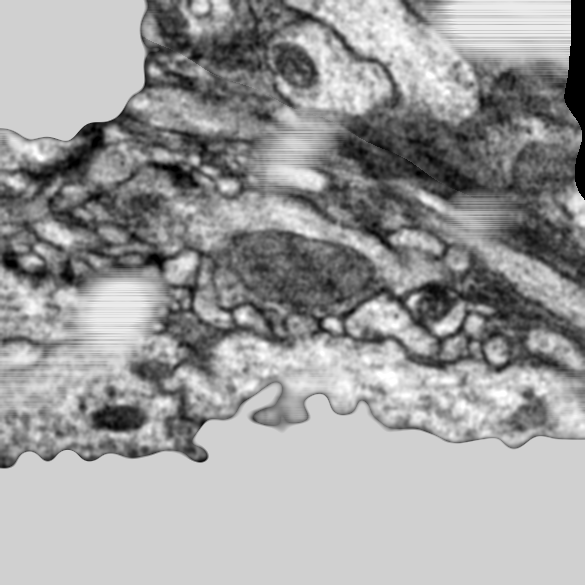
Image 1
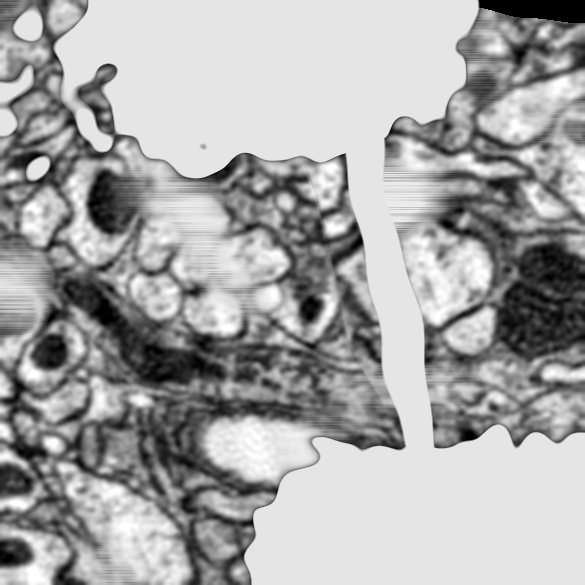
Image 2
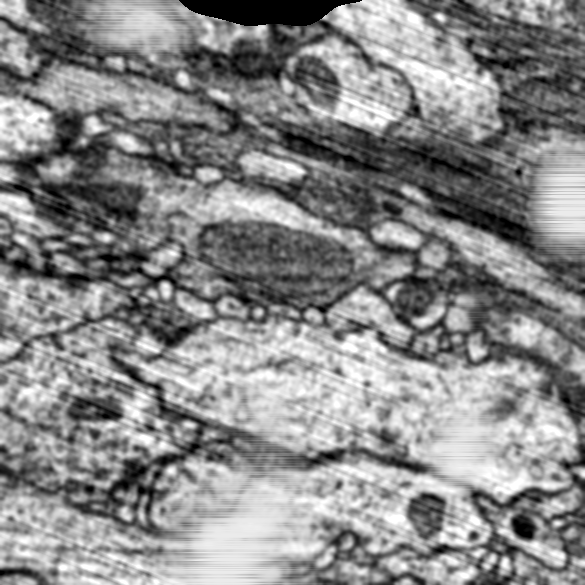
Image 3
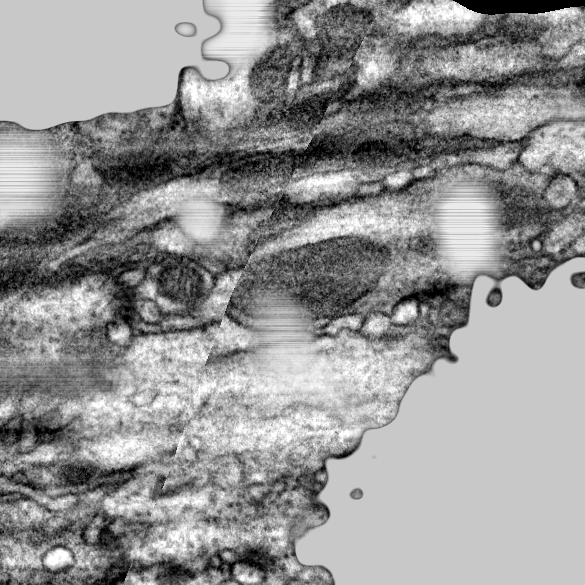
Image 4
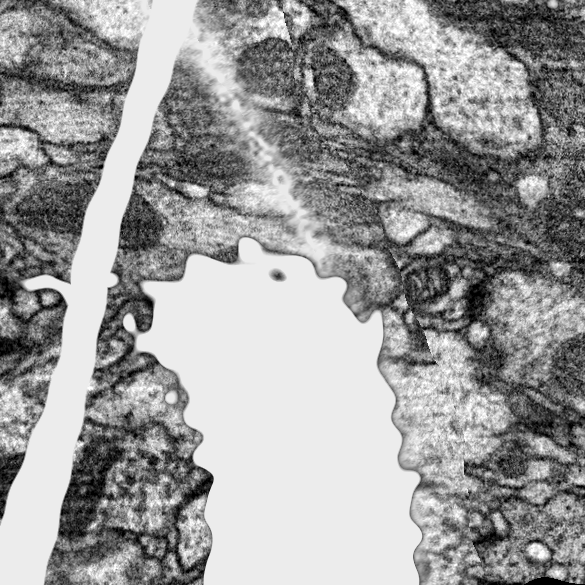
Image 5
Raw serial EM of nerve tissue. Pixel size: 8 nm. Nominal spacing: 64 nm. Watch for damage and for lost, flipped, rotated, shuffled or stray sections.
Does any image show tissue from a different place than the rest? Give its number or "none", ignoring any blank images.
2

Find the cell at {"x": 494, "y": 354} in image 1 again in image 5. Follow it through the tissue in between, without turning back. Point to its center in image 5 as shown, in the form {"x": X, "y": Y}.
{"x": 477, "y": 334}

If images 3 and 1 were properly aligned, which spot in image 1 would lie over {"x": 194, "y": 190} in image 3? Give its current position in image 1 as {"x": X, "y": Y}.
{"x": 213, "y": 199}

